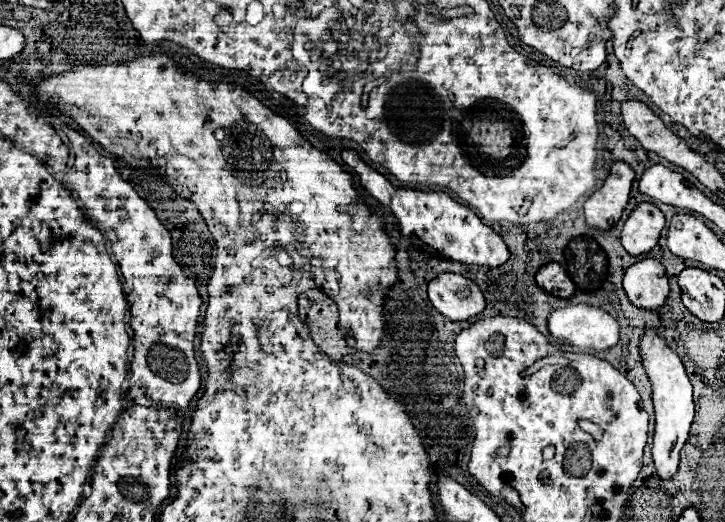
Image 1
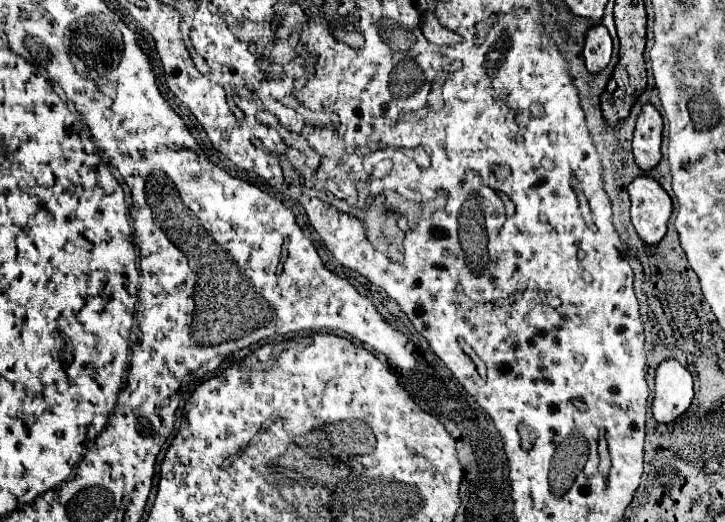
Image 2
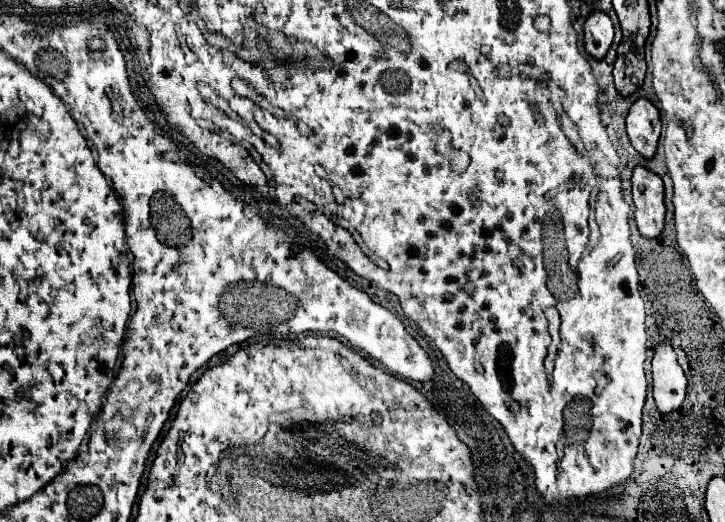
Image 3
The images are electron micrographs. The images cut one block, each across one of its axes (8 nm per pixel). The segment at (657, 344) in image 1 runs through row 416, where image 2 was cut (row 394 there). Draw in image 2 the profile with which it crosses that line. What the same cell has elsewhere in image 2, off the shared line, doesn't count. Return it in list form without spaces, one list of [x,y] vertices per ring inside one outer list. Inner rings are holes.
[[[664,360],[656,368],[656,396],[652,412],[658,422],[674,422],[692,402],[692,376],[678,360]]]

